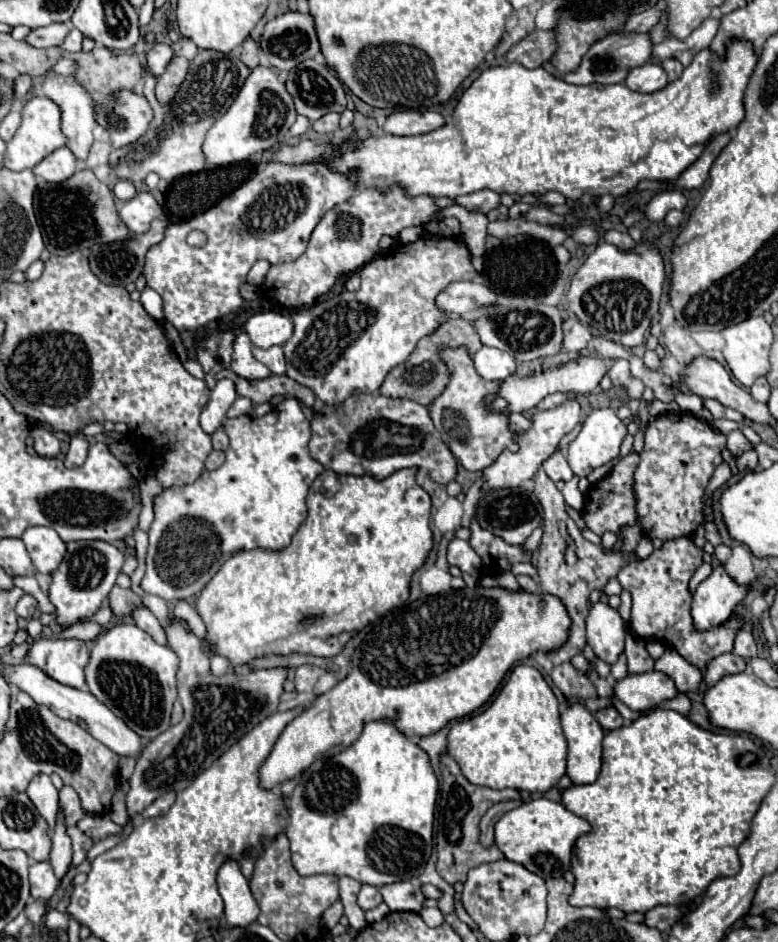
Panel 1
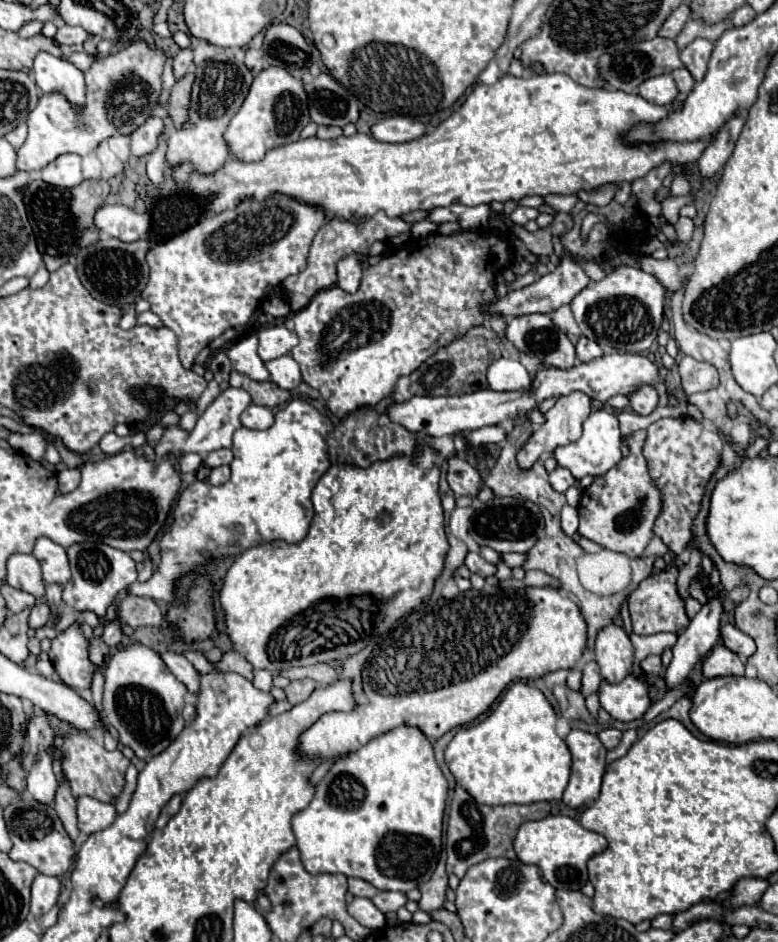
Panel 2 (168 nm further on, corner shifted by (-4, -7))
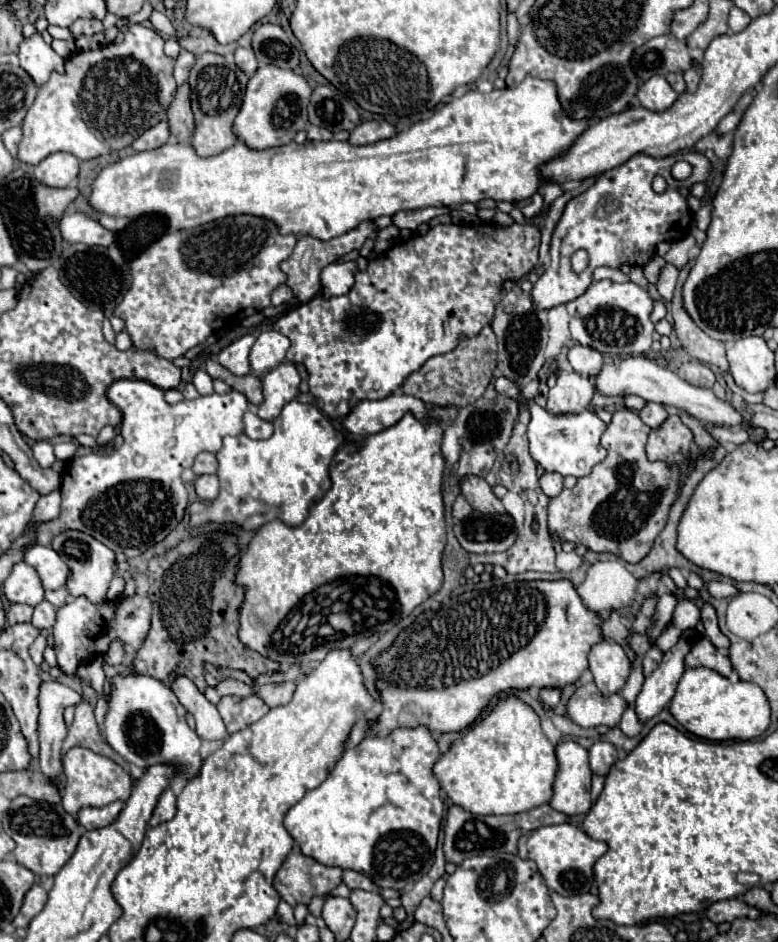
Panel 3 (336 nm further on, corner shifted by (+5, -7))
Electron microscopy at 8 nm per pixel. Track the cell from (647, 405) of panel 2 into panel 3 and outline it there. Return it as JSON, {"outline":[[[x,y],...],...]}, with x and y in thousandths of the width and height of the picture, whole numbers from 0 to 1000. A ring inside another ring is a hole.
{"outline":[[[829,428],[829,432],[821,436],[821,443],[824,443],[824,447],[829,449],[829,451],[834,451],[834,453],[847,453],[850,451],[850,447],[855,447],[855,443],[857,443],[857,436],[855,436],[855,432],[852,430],[847,430],[847,428]]]}

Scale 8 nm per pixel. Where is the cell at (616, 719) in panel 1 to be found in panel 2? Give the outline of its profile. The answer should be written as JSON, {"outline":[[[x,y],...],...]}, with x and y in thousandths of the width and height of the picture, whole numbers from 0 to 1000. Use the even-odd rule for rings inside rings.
{"outline":[[[776,774],[776,776],[769,778],[769,785],[771,785],[774,791],[784,797],[784,795],[789,795],[789,793],[797,789],[799,776],[794,776],[794,774]]]}

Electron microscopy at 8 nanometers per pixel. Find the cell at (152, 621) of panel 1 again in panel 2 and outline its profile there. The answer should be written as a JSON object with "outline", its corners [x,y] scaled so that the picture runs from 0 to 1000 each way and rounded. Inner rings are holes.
{"outline":[[[221,691],[211,693],[208,700],[224,714],[224,719],[229,719],[229,723],[234,723],[247,738],[254,738],[254,712],[249,710],[249,706],[237,695],[226,695]]]}

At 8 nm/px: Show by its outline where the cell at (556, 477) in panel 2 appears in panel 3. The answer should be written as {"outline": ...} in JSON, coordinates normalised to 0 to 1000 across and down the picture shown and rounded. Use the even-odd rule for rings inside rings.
{"outline":[[[701,502],[695,508],[693,508],[693,513],[695,513],[695,519],[698,519],[698,523],[703,525],[703,528],[716,528],[721,521],[724,521],[724,506],[719,504],[719,502]]]}

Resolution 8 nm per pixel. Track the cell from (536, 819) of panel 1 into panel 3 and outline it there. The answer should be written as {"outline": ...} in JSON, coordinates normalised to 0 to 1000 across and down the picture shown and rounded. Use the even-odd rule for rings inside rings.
{"outline":[[[721,874],[721,876],[706,876],[706,878],[693,878],[688,882],[677,882],[670,886],[667,895],[667,910],[670,912],[683,912],[690,916],[693,927],[698,929],[703,942],[713,948],[721,950],[742,950],[742,948],[754,948],[762,939],[762,916],[783,901],[775,893],[760,891],[749,880],[734,876],[734,874]]]}

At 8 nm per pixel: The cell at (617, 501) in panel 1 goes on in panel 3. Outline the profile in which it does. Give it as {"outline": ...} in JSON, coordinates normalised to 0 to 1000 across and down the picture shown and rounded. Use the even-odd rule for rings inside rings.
{"outline":[[[793,434],[788,438],[788,447],[780,451],[780,458],[772,464],[772,472],[780,477],[778,489],[762,496],[762,500],[754,506],[742,508],[742,515],[737,519],[724,519],[724,523],[716,530],[708,530],[706,534],[706,564],[719,566],[721,574],[737,574],[749,576],[754,583],[767,587],[788,587],[798,591],[806,598],[824,596],[847,564],[855,559],[860,540],[865,532],[873,525],[878,504],[870,496],[857,496],[850,489],[837,492],[829,485],[829,466],[834,462],[834,453],[821,445],[816,436],[808,434]]]}

